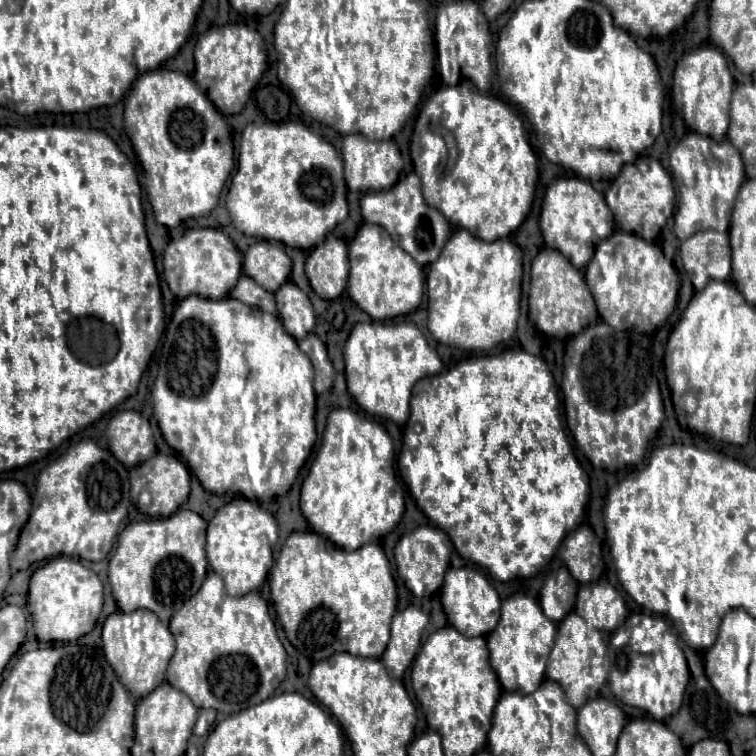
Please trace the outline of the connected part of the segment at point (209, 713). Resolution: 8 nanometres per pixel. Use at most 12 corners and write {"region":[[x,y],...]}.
{"region":[[213,708],[199,710],[195,736],[205,736],[215,724]]}

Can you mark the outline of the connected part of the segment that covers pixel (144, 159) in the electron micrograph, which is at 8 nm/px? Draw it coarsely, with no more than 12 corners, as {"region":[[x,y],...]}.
{"region":[[173,70],[139,74],[125,132],[157,224],[207,216],[225,118]]}

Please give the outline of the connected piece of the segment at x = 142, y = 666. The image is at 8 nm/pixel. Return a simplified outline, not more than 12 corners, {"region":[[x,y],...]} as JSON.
{"region":[[153,612],[111,614],[107,662],[133,698],[165,680],[175,652]]}

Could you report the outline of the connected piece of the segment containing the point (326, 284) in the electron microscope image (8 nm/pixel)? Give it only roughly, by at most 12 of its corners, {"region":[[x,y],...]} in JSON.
{"region":[[331,234],[305,264],[327,300],[346,290],[347,243]]}

